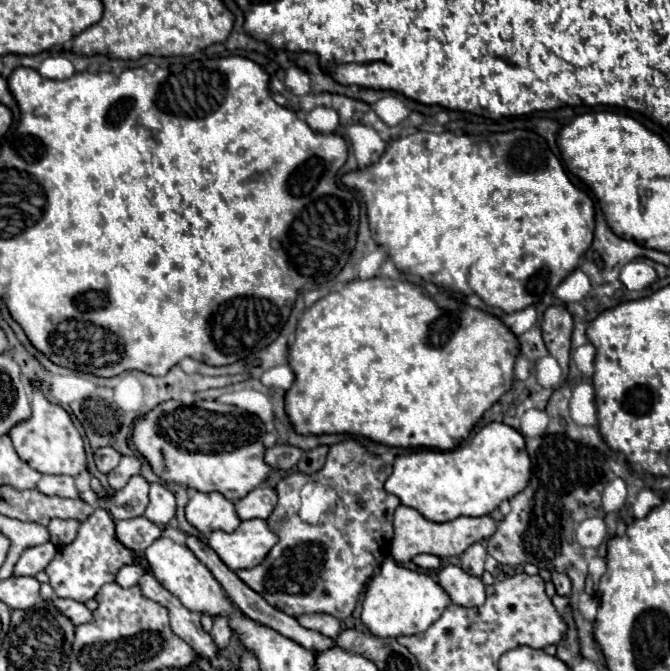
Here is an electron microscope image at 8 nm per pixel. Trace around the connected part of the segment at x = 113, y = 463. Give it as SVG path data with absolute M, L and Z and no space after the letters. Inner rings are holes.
M98 448L98 450L94 450L94 462L96 462L96 468L100 470L100 472L110 472L112 468L116 468L118 466L118 462L120 462L120 454L114 450L114 448Z

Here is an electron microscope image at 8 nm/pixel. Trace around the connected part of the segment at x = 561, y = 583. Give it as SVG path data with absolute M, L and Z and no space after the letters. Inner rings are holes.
M552 572L552 582L554 582L554 586L556 586L556 594L560 594L560 596L570 596L572 584L570 584L570 580L568 580L566 574Z

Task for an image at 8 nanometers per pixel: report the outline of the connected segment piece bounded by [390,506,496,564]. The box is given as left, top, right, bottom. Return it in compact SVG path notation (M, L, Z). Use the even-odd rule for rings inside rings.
M398 506L394 512L394 536L392 536L392 546L390 546L390 556L398 564L410 562L418 554L436 554L440 558L448 556L460 556L470 544L482 542L494 534L494 520L490 516L480 516L480 518L456 518L452 522L436 524L426 520L420 512L408 506Z

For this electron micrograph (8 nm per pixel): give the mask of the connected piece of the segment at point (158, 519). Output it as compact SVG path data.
M150 484L150 504L144 516L154 524L164 526L174 518L174 514L176 514L174 494L164 484Z

